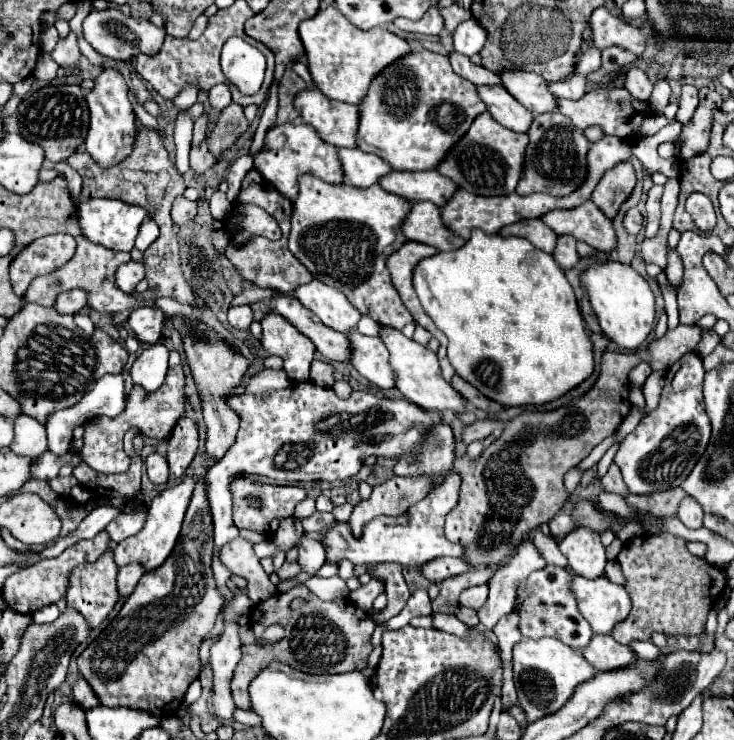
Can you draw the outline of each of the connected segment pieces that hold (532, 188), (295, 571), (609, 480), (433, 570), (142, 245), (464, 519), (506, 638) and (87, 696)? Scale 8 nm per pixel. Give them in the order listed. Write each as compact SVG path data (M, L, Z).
M560 112L540 114L534 118L530 130L530 144L526 148L526 164L524 176L516 188L518 194L534 194L548 192L552 196L568 196L586 180L586 154L590 150L590 142L586 136L572 126L570 118Z
M284 562L284 566L276 572L280 580L286 580L286 578L294 578L300 574L300 566L296 562Z
M612 464L606 472L606 476L600 480L600 486L604 492L616 492L616 494L622 494L626 496L628 494L628 488L622 480L622 474L620 474L620 468L616 464Z
M436 558L420 568L424 578L428 578L430 582L436 582L436 584L440 584L444 578L450 578L450 576L456 576L456 574L462 574L468 570L472 570L472 566L468 562L464 562L462 558Z
M146 218L140 226L140 232L138 232L135 240L135 247L144 252L156 238L158 238L158 224L152 218Z
M678 324L674 330L668 330L660 340L654 340L637 352L604 352L602 356L602 372L594 388L570 402L568 406L552 412L522 412L520 416L508 420L504 424L502 436L492 442L476 460L470 460L466 454L462 458L456 458L452 464L452 470L460 476L460 502L458 506L446 516L446 538L450 542L460 542L466 546L466 560L472 562L472 566L500 566L522 542L522 538L540 524L554 518L554 514L570 500L570 492L564 488L564 474L570 468L576 468L594 446L598 446L604 438L612 436L622 420L630 412L630 382L628 374L632 368L636 368L642 360L649 363L653 370L668 370L684 352L696 350L696 344L700 342L702 330L692 324Z
M510 612L510 614L502 616L492 632L498 638L498 648L502 652L502 660L506 662L504 676L508 676L508 674L512 674L512 648L514 648L514 644L518 644L522 640L522 634L518 630L518 614Z
M78 676L78 680L76 680L76 684L72 688L72 696L74 696L74 702L82 710L90 710L90 708L94 708L94 706L100 704L98 696L94 694L94 690L90 690L90 684L82 676Z

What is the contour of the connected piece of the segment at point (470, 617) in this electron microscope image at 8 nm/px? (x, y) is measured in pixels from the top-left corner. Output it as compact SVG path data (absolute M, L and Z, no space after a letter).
M458 608L456 612L454 612L456 616L458 616L458 620L462 620L468 628L474 628L476 624L478 624L478 616L476 616L476 610L472 610L472 608Z

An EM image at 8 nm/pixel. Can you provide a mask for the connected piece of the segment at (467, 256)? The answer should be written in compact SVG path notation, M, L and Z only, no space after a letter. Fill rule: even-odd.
M474 230L472 238L462 246L460 250L454 252L438 252L436 256L424 258L416 268L414 268L414 288L418 292L418 298L424 306L424 310L430 314L434 324L448 336L448 360L454 366L456 374L462 376L466 382L470 382L474 388L478 388L486 398L510 408L510 406L544 406L552 400L558 400L566 392L574 390L580 386L592 372L594 372L594 346L590 336L586 334L584 320L580 322L580 310L578 302L574 296L574 290L570 282L566 280L564 272L560 266L554 262L554 258L538 248L534 248L530 242L522 238L502 238L502 236L488 236L482 230Z

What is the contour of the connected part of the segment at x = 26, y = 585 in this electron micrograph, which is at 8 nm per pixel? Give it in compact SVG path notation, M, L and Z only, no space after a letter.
M100 532L96 538L92 540L82 540L78 542L76 546L68 548L64 554L60 554L58 558L52 558L52 560L40 560L38 564L34 564L32 568L24 568L20 572L16 572L14 576L10 576L4 584L4 590L2 590L2 598L6 600L6 604L20 612L20 614L34 614L36 610L40 610L42 606L48 606L48 604L54 604L58 600L64 598L66 594L66 586L68 586L68 574L72 572L74 566L78 564L84 564L84 562L96 562L104 552L106 552L106 546L108 546L110 538L106 532Z

